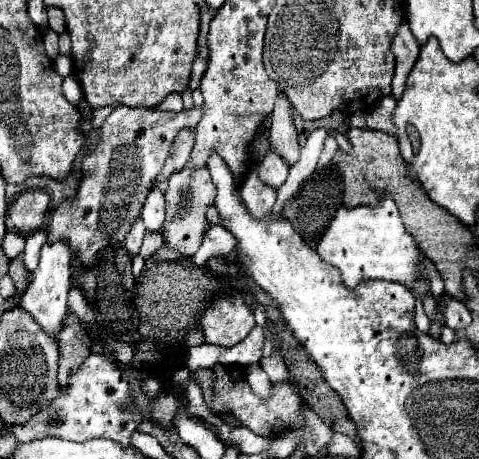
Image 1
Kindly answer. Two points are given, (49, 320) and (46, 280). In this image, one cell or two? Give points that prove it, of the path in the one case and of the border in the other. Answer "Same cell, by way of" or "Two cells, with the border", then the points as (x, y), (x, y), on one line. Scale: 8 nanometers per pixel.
Same cell, by way of (49, 307)

